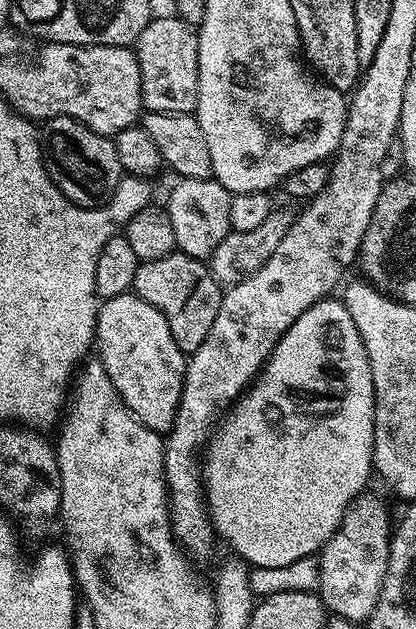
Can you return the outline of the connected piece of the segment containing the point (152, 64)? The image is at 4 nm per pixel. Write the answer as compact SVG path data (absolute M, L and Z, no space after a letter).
M152 18L151 23L145 25L139 40L133 44L137 65L141 65L141 97L143 98L143 106L147 111L189 115L194 112L197 105L197 93L199 92L199 62L197 61L199 36L196 28L190 27L184 19L170 18Z

